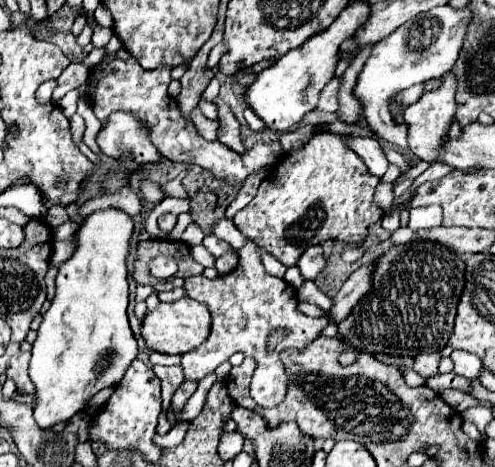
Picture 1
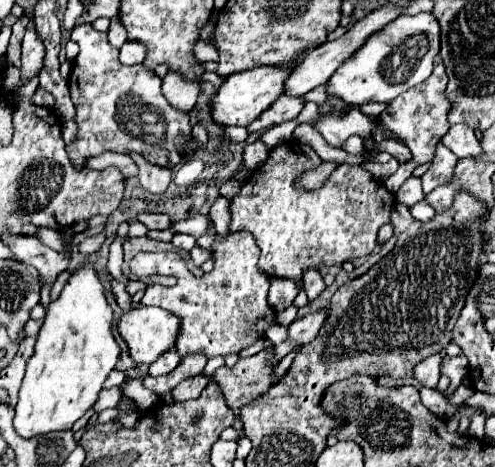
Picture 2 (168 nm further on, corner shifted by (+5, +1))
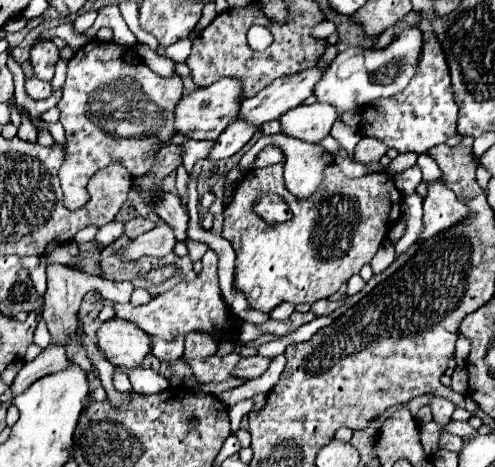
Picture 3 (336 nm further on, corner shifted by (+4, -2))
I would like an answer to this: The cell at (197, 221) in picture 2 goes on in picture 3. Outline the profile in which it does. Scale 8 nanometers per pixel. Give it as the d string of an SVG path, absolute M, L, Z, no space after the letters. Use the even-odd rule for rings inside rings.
M158 224L154 230L138 236L130 246L120 250L118 254L128 260L136 260L140 256L166 256L174 250L174 244L174 228L170 228L168 224Z

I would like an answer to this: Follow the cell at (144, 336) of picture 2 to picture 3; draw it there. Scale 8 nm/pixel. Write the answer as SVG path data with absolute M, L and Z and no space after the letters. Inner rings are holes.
M120 318L104 322L98 330L98 344L104 350L106 360L124 370L132 370L142 364L152 350L152 338L152 334L144 332L134 322Z

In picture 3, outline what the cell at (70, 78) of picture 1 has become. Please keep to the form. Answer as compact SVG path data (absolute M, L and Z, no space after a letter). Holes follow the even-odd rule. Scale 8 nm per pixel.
M30 78L26 80L26 94L32 100L44 100L52 94L52 84L50 82L42 82L38 78Z

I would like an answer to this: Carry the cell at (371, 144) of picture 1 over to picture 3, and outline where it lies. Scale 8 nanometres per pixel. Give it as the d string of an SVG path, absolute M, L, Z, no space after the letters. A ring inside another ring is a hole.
M316 102L312 106L298 106L284 116L280 116L282 132L294 138L300 138L310 144L320 144L322 138L326 138L332 130L332 124L336 122L338 114L334 106Z

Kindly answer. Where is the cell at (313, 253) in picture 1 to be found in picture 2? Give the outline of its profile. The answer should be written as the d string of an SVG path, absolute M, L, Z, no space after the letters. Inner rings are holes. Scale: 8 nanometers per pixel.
M309 269L303 277L305 277L305 293L307 293L309 301L317 299L323 293L323 289L325 289L325 283L323 283L321 273L315 271L315 269Z

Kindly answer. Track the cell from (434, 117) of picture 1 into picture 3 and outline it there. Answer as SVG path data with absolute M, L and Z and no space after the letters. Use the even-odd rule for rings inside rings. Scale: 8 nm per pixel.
M444 178L428 182L428 194L424 198L424 232L420 240L436 236L438 232L458 224L468 214L452 190L448 190Z

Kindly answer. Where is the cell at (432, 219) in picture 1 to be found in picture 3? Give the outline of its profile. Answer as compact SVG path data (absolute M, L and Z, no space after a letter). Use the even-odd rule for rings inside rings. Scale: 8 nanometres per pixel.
M418 194L404 196L404 200L402 200L402 220L406 222L406 232L395 245L395 258L407 251L412 242L418 240L418 232L424 230L424 224L422 224L422 196L418 196Z

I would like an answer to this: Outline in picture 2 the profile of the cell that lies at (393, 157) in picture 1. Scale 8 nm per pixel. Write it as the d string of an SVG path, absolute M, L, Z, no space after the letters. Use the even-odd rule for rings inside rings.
M353 135L349 137L341 148L351 154L361 154L364 152L364 142L359 136Z

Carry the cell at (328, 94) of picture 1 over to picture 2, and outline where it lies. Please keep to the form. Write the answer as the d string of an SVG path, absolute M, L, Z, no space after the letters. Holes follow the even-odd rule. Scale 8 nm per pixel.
M281 95L265 113L261 113L261 117L257 117L257 121L253 121L253 125L247 127L247 133L255 133L261 129L269 129L273 125L279 125L283 121L291 121L295 119L303 109L303 99L301 97L287 97Z

